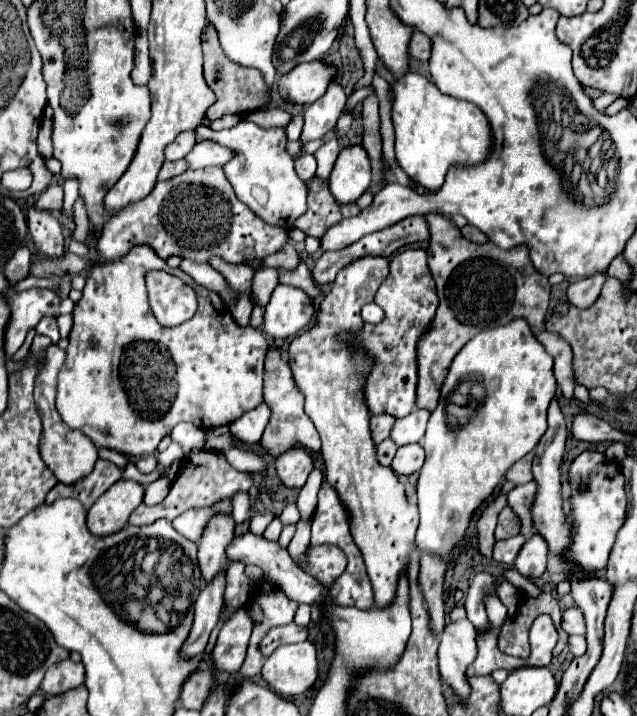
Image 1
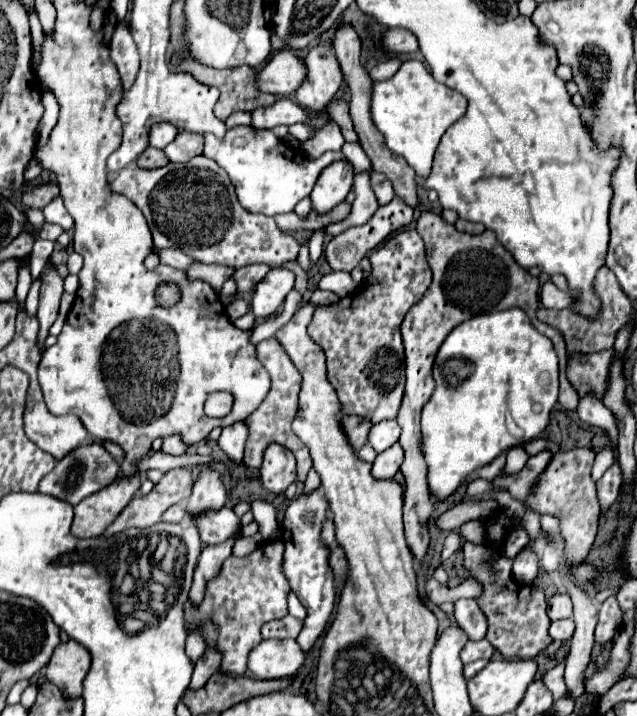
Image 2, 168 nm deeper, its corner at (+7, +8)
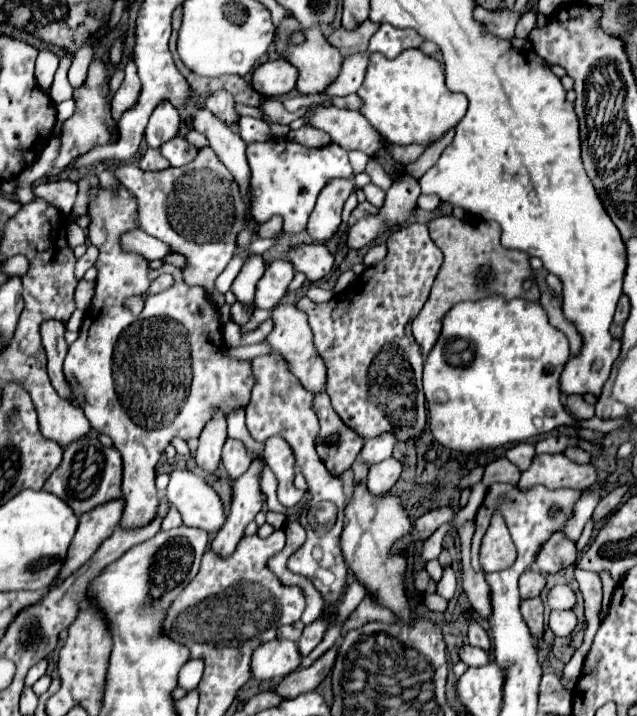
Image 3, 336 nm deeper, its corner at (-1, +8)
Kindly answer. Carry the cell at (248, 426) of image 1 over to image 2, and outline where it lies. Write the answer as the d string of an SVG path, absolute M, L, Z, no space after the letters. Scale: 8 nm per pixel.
M242 420L236 424L230 424L222 430L218 444L224 450L224 454L236 462L242 460L244 454L244 444L248 440L248 424L244 424Z

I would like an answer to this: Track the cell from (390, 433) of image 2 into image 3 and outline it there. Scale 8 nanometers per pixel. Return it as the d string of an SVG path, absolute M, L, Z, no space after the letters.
M386 432L386 434L378 436L378 438L366 440L360 456L362 456L364 462L368 462L368 464L378 464L378 462L382 462L382 460L386 460L386 458L392 456L394 442L396 442L396 440L394 440L392 432Z

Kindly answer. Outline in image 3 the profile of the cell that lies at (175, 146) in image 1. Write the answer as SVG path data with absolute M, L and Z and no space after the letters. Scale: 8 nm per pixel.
M164 102L158 104L148 120L146 132L144 132L144 140L148 144L148 148L160 148L160 144L172 140L178 132L180 126L180 116L178 110L172 108L172 104Z

